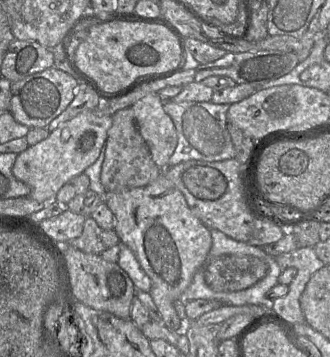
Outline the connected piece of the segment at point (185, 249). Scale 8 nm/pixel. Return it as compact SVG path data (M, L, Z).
M162 170L156 180L144 187L113 193L105 191L104 202L115 216L114 230L120 241L132 250L151 279L149 293L164 326L171 331L182 331L185 323L179 318L174 302L207 261L212 246L210 229L191 212L182 192Z

